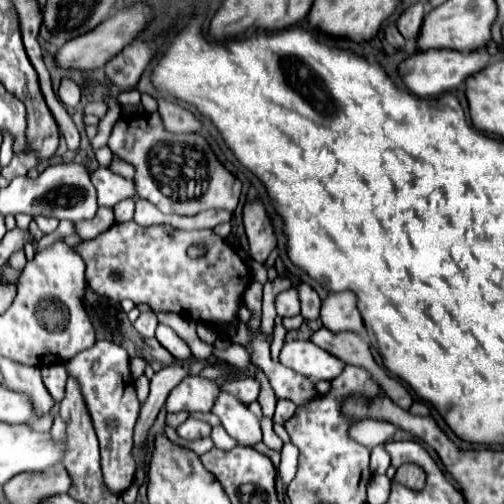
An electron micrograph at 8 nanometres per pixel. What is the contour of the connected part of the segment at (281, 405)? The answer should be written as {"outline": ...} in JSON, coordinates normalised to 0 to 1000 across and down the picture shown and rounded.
{"outline":[[[552,792],[542,825],[542,839],[563,841],[583,825],[587,812],[589,808],[579,796],[571,792]]]}

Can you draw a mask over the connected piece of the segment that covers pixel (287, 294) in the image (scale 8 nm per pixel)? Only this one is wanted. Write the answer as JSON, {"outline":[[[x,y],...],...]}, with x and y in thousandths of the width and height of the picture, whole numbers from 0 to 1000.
{"outline":[[[573,571],[565,579],[558,579],[546,595],[546,611],[550,611],[550,627],[565,631],[565,627],[589,627],[593,623],[593,591],[589,591],[589,575]]]}

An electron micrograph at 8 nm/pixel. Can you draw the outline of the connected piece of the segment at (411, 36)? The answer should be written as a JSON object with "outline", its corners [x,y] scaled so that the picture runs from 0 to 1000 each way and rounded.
{"outline":[[[823,8],[796,28],[788,56],[808,83],[827,83],[831,63],[835,63],[835,48],[839,48],[839,28],[843,28],[843,16],[835,8]]]}

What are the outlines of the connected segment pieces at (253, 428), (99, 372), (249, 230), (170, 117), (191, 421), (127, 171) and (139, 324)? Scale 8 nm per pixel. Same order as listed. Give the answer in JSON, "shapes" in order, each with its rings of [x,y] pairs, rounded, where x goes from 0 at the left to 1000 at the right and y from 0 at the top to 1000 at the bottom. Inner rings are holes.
{"shapes":[[[[435,774],[435,786],[427,790],[419,817],[438,833],[438,841],[446,845],[446,853],[474,881],[502,885],[502,881],[518,877],[514,833],[462,782],[454,782],[446,774]]],[[[192,675],[181,690],[161,694],[153,706],[145,706],[129,726],[133,738],[145,742],[165,770],[165,786],[200,881],[200,929],[208,960],[220,976],[240,980],[268,948],[268,917],[260,905],[260,889],[264,889],[264,849],[280,806],[256,734],[252,694],[240,690],[236,683]]],[[[502,401],[498,409],[482,413],[482,448],[494,476],[494,504],[510,520],[526,520],[530,508],[546,492],[546,460],[542,448],[526,425],[526,413],[514,401]]],[[[315,198],[315,226],[319,226],[327,258],[335,258],[335,262],[383,266],[383,262],[399,258],[399,242],[375,218],[367,218],[343,202]]],[[[371,829],[355,849],[351,849],[351,861],[363,869],[363,873],[395,873],[395,869],[407,869],[419,861],[419,845],[399,837],[399,833],[387,833],[387,829]]],[[[224,313],[220,337],[224,337],[224,341],[232,341],[232,345],[240,345],[240,349],[252,349],[256,357],[264,357],[264,349],[268,349],[268,333],[264,333],[260,325],[252,325],[252,321],[244,321],[244,317],[236,317],[236,313]]],[[[304,615],[280,619],[280,627],[268,635],[268,655],[284,667],[284,671],[304,671],[308,667],[308,651],[312,651],[312,631]]]]}

